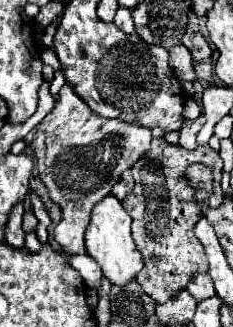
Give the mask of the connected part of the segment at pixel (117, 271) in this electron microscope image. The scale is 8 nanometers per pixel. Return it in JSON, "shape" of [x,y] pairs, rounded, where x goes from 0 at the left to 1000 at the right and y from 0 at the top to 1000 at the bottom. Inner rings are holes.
{"shape":[[[464,593],[438,618],[421,618],[395,642],[395,679],[378,691],[369,709],[369,758],[378,777],[438,813],[446,844],[498,869],[498,875],[541,875],[558,856],[575,856],[575,844],[609,826],[609,783],[601,765],[575,758],[575,734],[567,734],[567,709],[558,709],[558,661],[532,642],[524,618]],[[481,746],[481,752],[472,752]]]}

